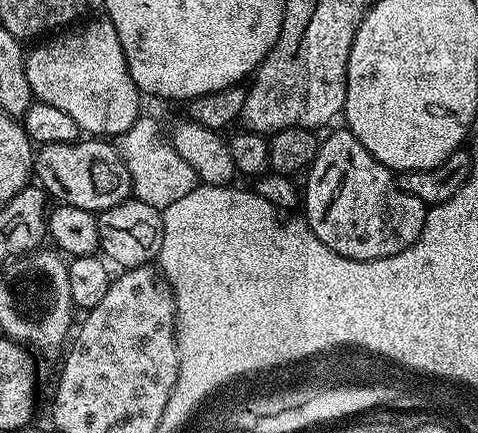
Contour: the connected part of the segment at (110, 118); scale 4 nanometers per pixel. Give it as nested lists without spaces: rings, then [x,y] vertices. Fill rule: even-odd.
[[[107,19],[91,21],[85,29],[72,27],[57,32],[36,43],[41,45],[29,48],[24,59],[26,83],[30,83],[36,101],[50,103],[50,107],[62,107],[85,134],[115,139],[129,132],[141,115],[142,94],[128,70],[114,23]]]

